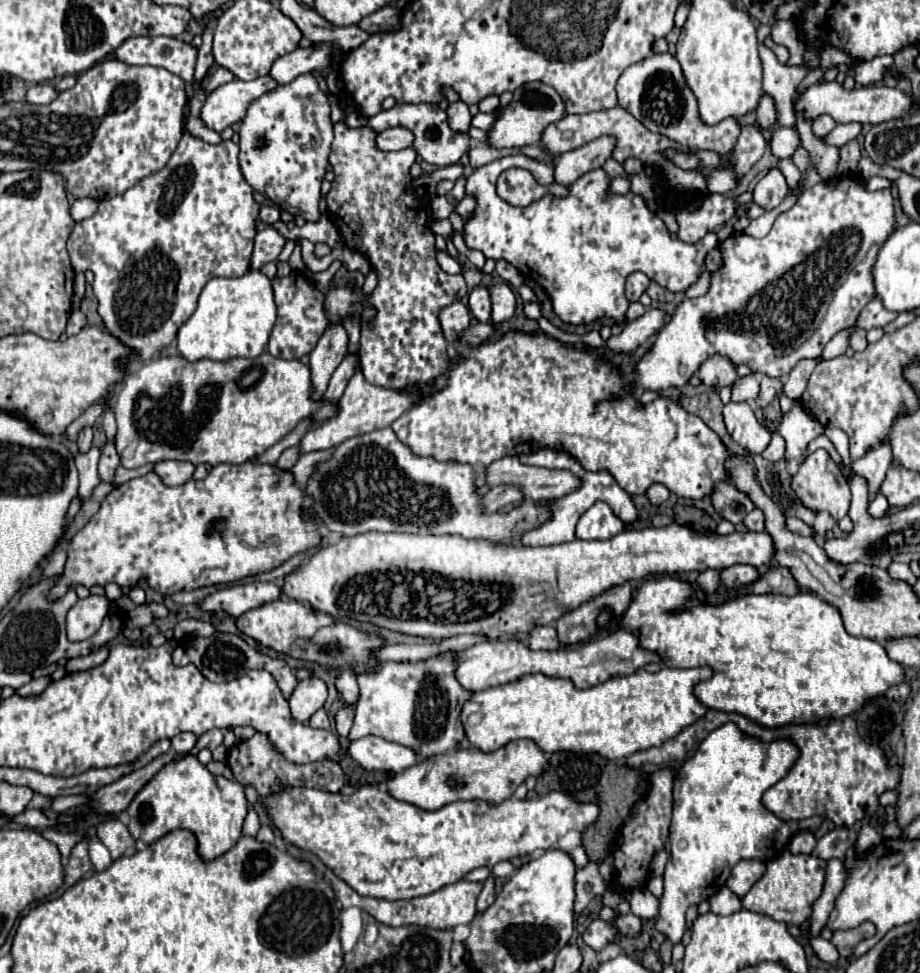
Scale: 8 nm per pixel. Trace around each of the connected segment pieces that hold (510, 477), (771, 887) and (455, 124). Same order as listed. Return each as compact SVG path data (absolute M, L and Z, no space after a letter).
M506 456L488 466L488 486L498 484L520 486L526 500L552 500L576 492L582 480L570 470L524 466L516 456Z
M784 850L778 858L770 860L766 864L764 876L750 888L750 892L742 898L742 908L768 914L776 922L786 922L786 924L802 924L810 916L810 906L812 902L820 896L822 884L824 884L824 870L826 870L826 860L816 858L816 856L806 856L806 854L790 854Z
M464 102L450 104L446 114L448 114L448 124L450 124L450 128L454 128L454 132L466 132L468 134L472 114L470 114L470 110L468 110L468 106Z

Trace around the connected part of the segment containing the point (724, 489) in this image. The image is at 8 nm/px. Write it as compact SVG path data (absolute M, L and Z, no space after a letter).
M718 482L712 490L712 506L714 510L718 510L718 514L732 522L738 524L744 520L744 516L754 510L754 504L750 502L750 498L742 492L738 492L732 484L728 482Z

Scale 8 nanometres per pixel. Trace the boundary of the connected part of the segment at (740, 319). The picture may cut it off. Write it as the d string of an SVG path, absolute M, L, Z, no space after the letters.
M840 178L836 180L834 188L816 184L804 190L798 202L790 210L778 214L772 230L764 238L752 238L740 232L720 242L722 268L718 268L718 272L712 272L710 290L700 298L684 298L676 306L674 316L660 330L652 352L646 354L636 364L638 384L634 382L632 388L634 390L644 388L656 392L662 392L670 386L682 388L688 382L688 378L702 366L702 360L708 360L714 354L722 354L730 358L734 364L748 364L754 372L762 372L774 378L788 376L794 364L804 358L820 358L828 340L838 332L852 328L862 308L872 300L874 280L870 280L870 268L874 266L870 264L870 260L866 260L866 264L860 262L870 252L870 248L878 250L886 242L886 236L890 236L892 230L894 230L894 200L890 190L868 192L866 188L862 188L862 182L858 178Z

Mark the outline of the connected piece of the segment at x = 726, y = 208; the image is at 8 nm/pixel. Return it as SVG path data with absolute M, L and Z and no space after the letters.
M746 192L742 194L738 200L730 200L722 194L710 194L706 196L706 200L702 202L702 206L696 212L684 212L680 210L676 214L680 230L678 230L678 238L686 244L696 244L698 240L702 240L708 232L720 228L726 220L732 218L734 210L736 210L736 202L738 204L746 204L752 200L752 194Z

